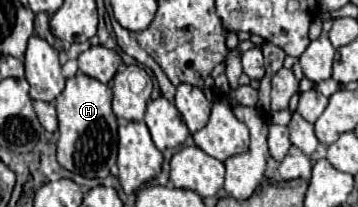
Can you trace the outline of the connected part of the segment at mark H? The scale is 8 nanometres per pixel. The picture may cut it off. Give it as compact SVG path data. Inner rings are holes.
M77 73L67 79L63 93L57 97L57 117L59 117L59 141L57 141L57 161L61 167L83 175L105 179L111 175L111 167L117 161L117 117L111 109L113 91L109 85Z

